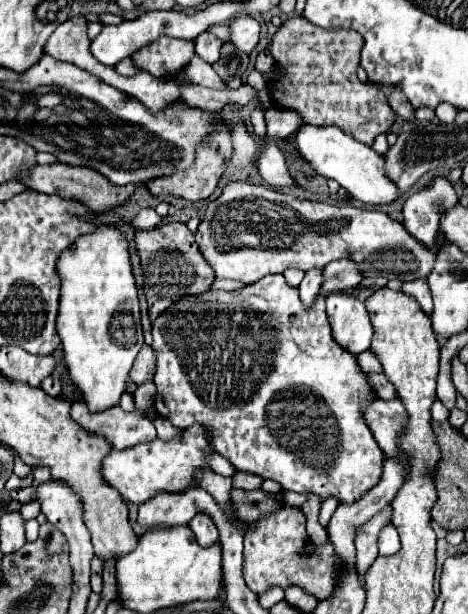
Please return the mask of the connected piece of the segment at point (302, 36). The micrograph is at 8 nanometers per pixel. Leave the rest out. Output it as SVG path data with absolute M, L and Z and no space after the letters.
M303 16L287 18L269 44L277 66L277 72L267 82L273 106L297 112L301 124L337 126L355 140L371 146L377 134L389 132L395 112L377 84L357 78L361 46L361 34L353 30L321 30Z

